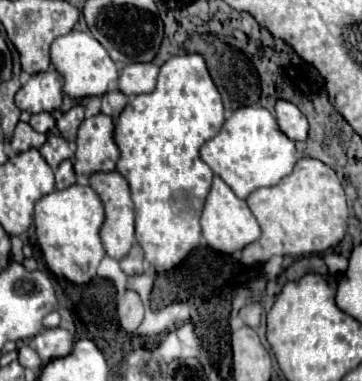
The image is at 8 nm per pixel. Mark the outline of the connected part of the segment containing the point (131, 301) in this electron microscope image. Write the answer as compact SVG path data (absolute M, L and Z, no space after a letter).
M126 290L120 296L118 318L120 318L120 324L126 332L134 332L140 326L140 322L144 318L144 306L142 306L140 296L134 290Z

